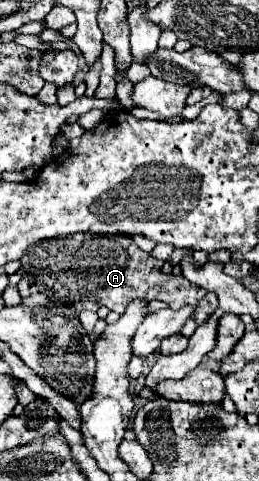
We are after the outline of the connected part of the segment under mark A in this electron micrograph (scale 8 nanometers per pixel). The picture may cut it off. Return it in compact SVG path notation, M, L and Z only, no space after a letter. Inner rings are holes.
M74 234L66 238L42 240L40 244L30 246L20 262L22 272L30 278L32 292L48 294L50 300L60 302L60 306L70 304L76 314L82 310L98 312L102 306L122 314L132 300L162 300L170 308L180 308L182 304L198 304L204 298L204 288L190 284L182 274L164 274L164 260L158 260L134 246L134 240L126 234Z

